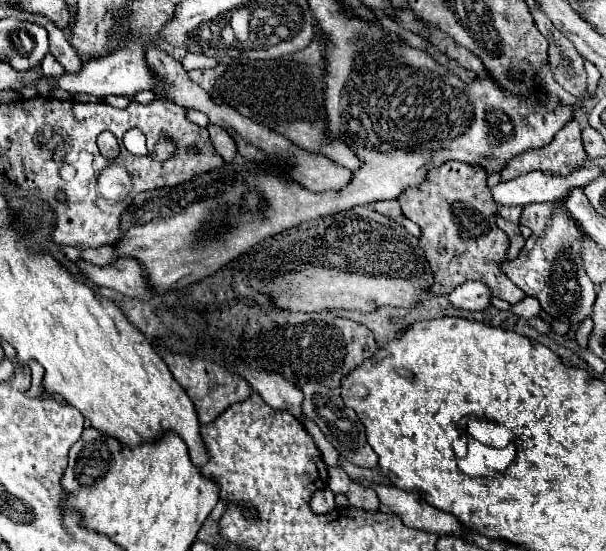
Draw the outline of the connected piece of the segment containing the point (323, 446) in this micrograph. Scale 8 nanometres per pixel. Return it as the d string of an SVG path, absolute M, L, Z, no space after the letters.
M309 421L309 423L305 423L305 429L307 429L307 431L313 435L313 439L317 441L317 447L319 447L319 451L321 451L321 455L323 455L325 465L327 465L327 467L339 467L339 469L341 469L337 449L325 439L325 435L319 431L319 427L317 427L313 421Z

